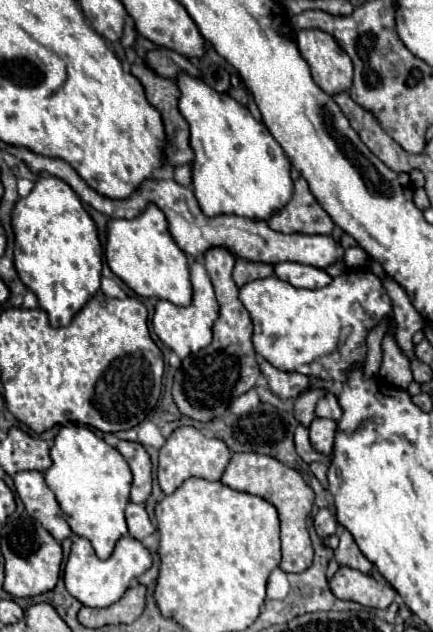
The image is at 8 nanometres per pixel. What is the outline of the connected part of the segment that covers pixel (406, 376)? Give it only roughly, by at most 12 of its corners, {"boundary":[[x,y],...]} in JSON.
{"boundary":[[383,338],[379,376],[403,390],[413,380],[395,338]]}

